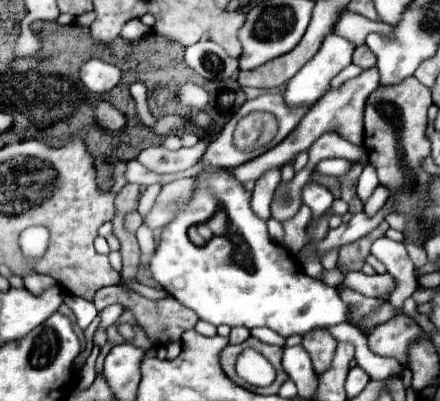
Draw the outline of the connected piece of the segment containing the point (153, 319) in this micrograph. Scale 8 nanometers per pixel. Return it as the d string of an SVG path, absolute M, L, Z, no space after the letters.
M115 285L115 287L109 287L109 289L99 289L95 293L95 299L93 299L93 305L97 307L97 311L103 311L107 305L121 305L123 309L129 309L137 321L137 325L145 331L145 335L153 341L155 347L165 347L167 343L171 341L179 341L181 335L187 331L187 329L193 329L195 323L199 321L199 317L195 319L195 311L187 309L185 305L181 305L179 301L175 299L165 299L165 301L151 301L131 289L127 289L125 285Z

